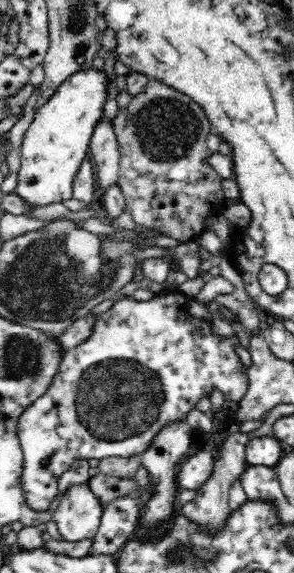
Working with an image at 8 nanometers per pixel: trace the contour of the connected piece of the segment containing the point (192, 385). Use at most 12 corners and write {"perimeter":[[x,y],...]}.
{"perimeter":[[181,292],[114,301],[19,420],[48,510],[74,462],[141,454],[213,388],[232,339]]}

